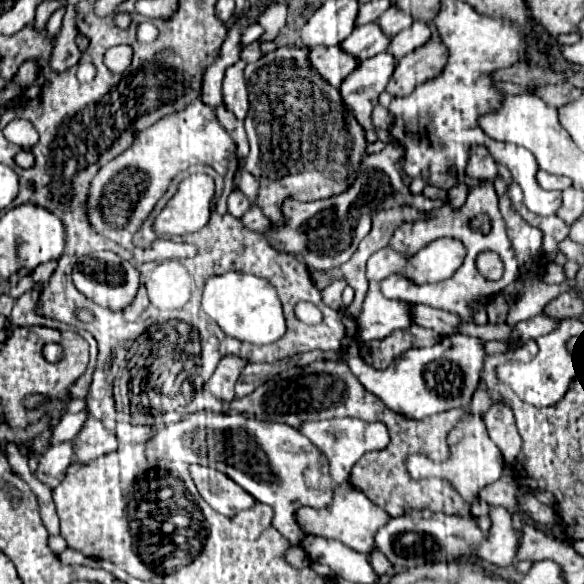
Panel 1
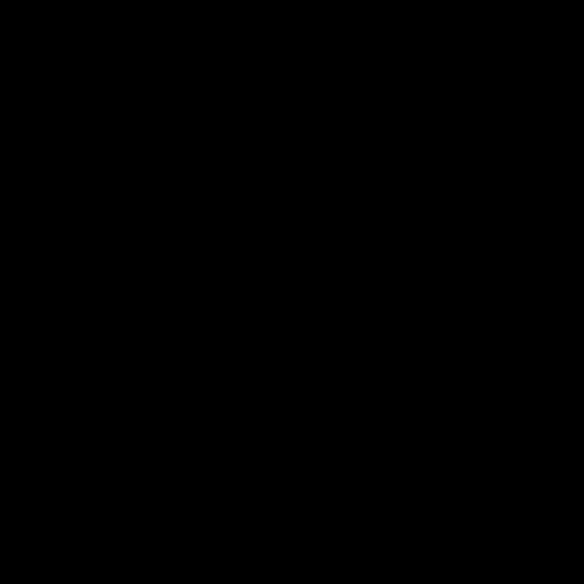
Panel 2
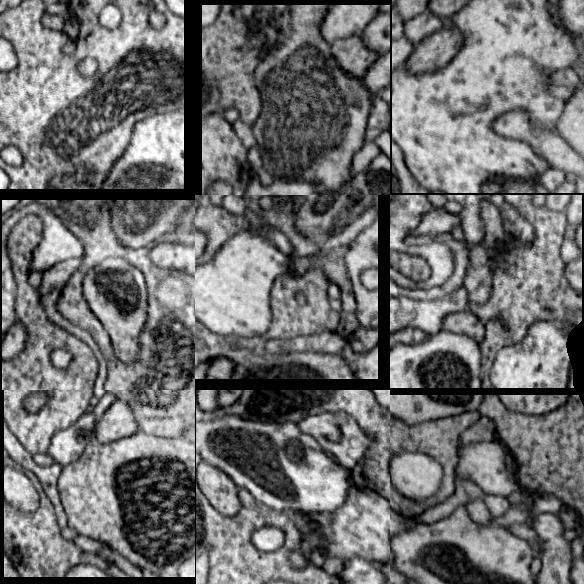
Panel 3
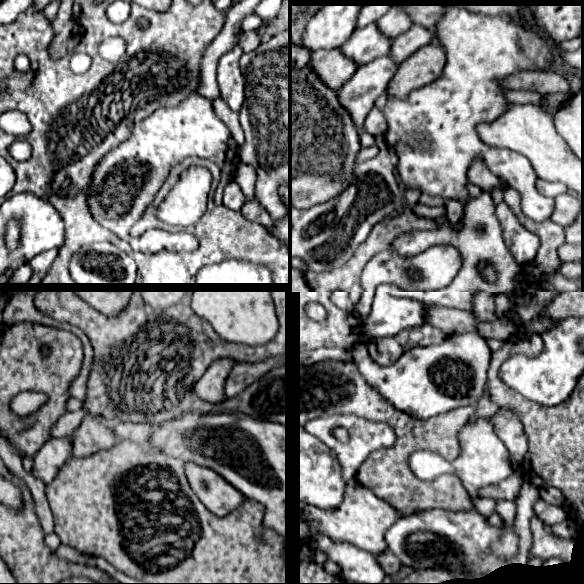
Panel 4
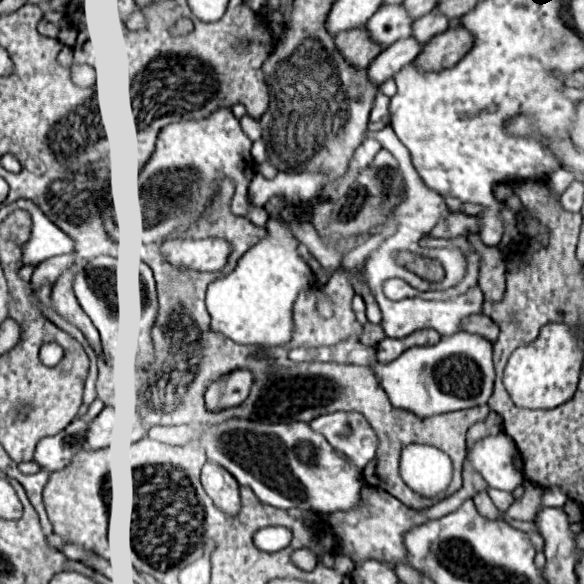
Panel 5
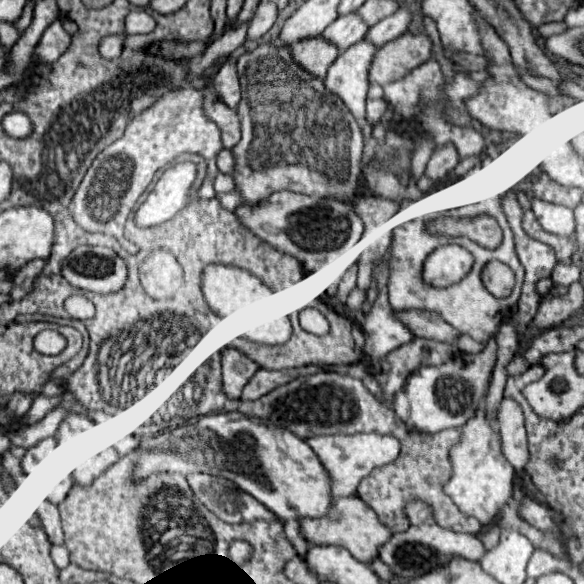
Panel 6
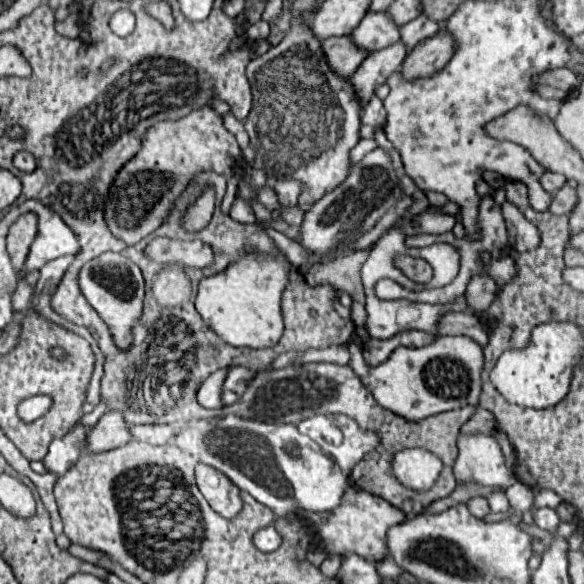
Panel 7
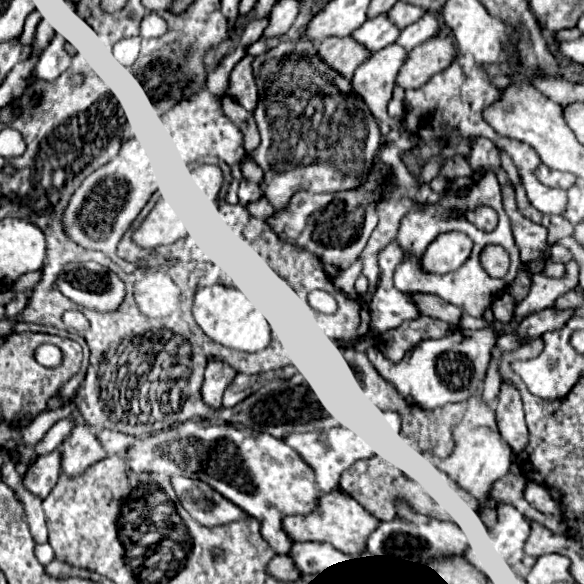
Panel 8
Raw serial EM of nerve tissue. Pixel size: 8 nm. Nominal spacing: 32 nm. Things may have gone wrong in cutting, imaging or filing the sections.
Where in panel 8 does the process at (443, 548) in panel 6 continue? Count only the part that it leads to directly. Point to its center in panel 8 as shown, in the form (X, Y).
(412, 538)

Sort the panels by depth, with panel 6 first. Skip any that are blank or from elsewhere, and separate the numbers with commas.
6, 8, 1, 4, 7, 3, 5

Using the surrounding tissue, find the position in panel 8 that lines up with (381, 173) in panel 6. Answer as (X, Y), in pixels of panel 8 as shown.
(394, 171)

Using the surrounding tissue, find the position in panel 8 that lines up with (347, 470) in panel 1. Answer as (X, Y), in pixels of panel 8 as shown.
(337, 478)

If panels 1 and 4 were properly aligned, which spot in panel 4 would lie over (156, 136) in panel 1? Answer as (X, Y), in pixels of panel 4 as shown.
(151, 127)

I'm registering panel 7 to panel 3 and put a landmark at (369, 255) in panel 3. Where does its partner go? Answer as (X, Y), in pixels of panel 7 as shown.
(381, 266)

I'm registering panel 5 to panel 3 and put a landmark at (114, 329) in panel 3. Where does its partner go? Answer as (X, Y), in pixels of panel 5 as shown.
(104, 325)

